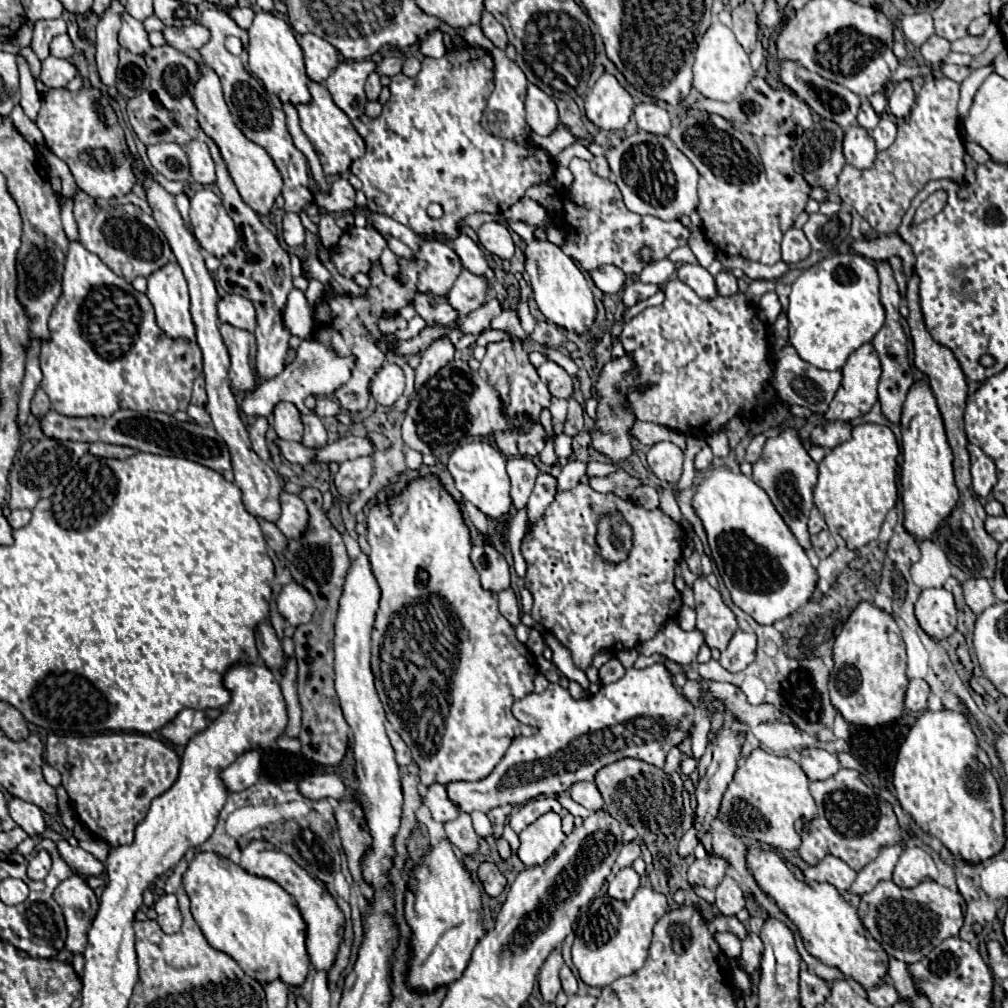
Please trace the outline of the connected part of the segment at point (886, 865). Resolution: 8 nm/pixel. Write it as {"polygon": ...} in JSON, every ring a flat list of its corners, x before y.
{"polygon":[[896,844,896,846,886,846,882,848,880,856,870,862,868,866,864,866,864,870,858,872,858,878,854,880,854,884,848,888,852,894,866,894,870,892,878,882,882,880,890,880,892,878,892,870,898,862,898,856,902,852,902,846]]}

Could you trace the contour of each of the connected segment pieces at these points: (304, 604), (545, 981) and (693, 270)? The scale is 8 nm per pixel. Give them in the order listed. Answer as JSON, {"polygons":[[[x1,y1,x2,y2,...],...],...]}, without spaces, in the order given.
{"polygons":[[[294,580,282,588,282,592,276,598,276,604,278,604,280,614,292,626,306,624,316,610,316,604,314,604,310,592,306,588,300,588,300,584,296,584]],[[554,948,548,956,548,960,542,964,540,968,540,976,538,976,538,982,540,982,540,992,544,996,546,1002,554,1002,556,1000,556,994,560,992,560,968,562,968,564,960,562,960,562,954,558,948]],[[682,264,678,268,678,278,688,284,702,300,712,300,712,296,718,296,716,290,716,282,710,276,710,272,706,268,702,268,700,264]]]}

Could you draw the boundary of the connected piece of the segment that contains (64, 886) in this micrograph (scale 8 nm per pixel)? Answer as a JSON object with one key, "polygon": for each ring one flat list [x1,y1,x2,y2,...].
{"polygon":[[70,876,54,888,54,900,60,904,66,918,66,948,72,954,84,952,88,944,88,928,98,912,98,898,92,888,86,886,84,878]]}

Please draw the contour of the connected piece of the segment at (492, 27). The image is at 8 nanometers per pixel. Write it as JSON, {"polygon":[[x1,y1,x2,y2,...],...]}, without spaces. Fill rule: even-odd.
{"polygon":[[484,12,480,26,482,26,484,34,490,38,490,42,492,42,496,48,506,50,506,46,508,46,508,36,506,36,502,24,500,24,490,12]]}

